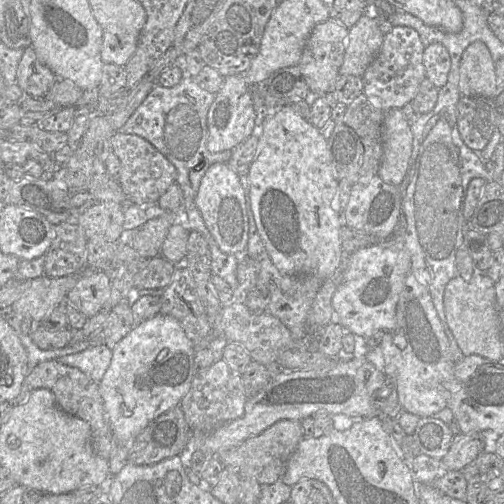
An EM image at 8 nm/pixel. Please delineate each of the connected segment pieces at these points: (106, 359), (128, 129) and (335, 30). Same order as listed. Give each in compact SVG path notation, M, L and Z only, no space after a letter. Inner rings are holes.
M94 344L87 349L58 357L62 364L76 367L95 382L100 383L112 359L112 350L105 344Z
M186 71L181 82L173 87L167 88L156 84L119 131L146 139L175 166L176 184L180 186L184 197L184 223L189 230L195 230L203 235L211 253L212 273L226 281L235 292L239 286L237 266L243 257L220 250L195 205L195 197L207 169L214 163L227 163L232 155L230 150L210 153L206 147L207 116L214 100L215 96L201 87L195 77Z
M335 16L317 24L311 31L298 64L310 92L320 96L335 91L335 84L340 76L339 69L344 60L348 39L349 29L340 23Z

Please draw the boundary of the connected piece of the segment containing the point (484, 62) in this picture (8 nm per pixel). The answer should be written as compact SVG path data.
M476 41L464 51L460 63L461 95L490 98L498 88L495 62L482 41Z

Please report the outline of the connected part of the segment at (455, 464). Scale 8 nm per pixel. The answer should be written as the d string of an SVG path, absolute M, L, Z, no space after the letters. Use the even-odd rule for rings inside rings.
M492 430L455 435L448 453L441 459L442 470L461 471L481 452L495 452L494 441L498 436Z

